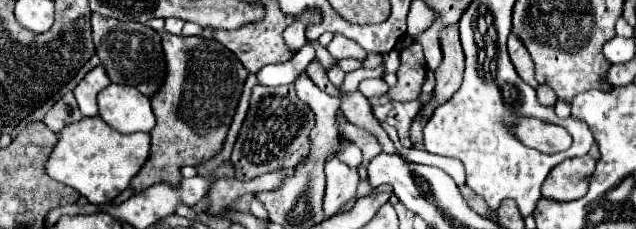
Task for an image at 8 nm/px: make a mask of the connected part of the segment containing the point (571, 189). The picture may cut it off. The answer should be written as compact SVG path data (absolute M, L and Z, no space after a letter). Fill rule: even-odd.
M591 156L563 160L547 176L543 184L543 198L555 202L569 202L583 198L583 194L587 194L591 174L595 172L595 162L597 160L593 160Z

